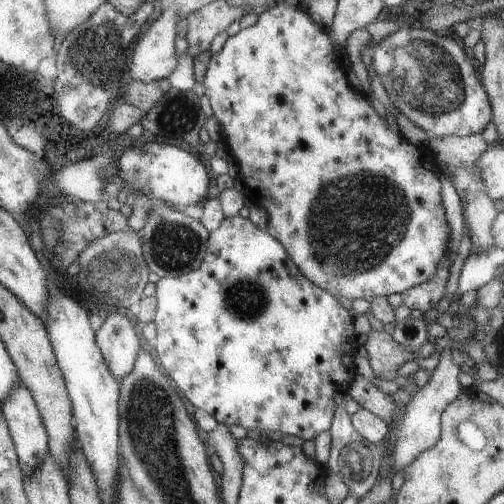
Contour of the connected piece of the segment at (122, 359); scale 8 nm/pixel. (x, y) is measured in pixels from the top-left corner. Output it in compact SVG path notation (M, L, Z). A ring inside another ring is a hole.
M109 314L95 337L111 373L121 380L132 370L137 352L143 347L143 340L136 334L136 326L128 314Z

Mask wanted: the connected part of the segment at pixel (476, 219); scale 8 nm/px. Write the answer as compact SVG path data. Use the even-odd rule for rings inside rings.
M474 133L463 137L430 136L426 145L435 153L435 159L440 165L443 165L445 174L450 178L452 186L456 188L463 206L463 224L467 229L468 236L472 243L471 253L486 253L491 247L495 246L495 240L492 234L492 225L498 212L494 207L494 201L485 193L485 186L482 177L477 173L477 160L485 150L488 150L488 144L484 141L482 133Z

